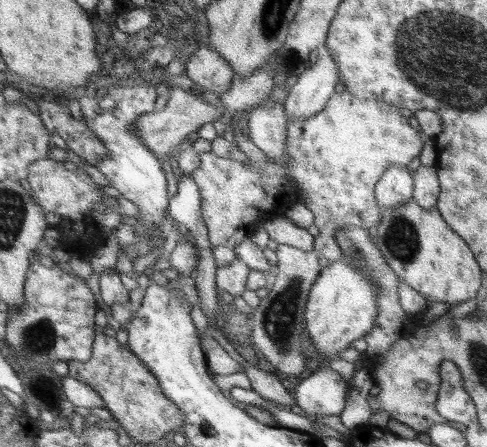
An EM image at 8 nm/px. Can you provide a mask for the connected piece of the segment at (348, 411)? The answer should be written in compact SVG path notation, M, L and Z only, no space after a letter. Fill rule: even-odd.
M364 367L355 372L352 383L349 385L349 399L344 410L339 414L342 423L353 430L363 424L368 424L372 412L368 403L369 390L375 382L371 371Z

